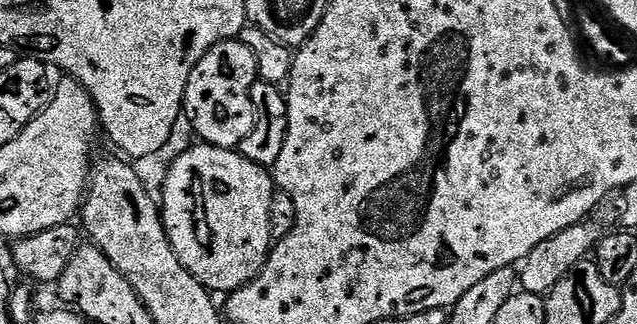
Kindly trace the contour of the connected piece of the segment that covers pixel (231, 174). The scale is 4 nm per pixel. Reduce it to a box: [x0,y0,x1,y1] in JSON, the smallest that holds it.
[161,142,276,293]

